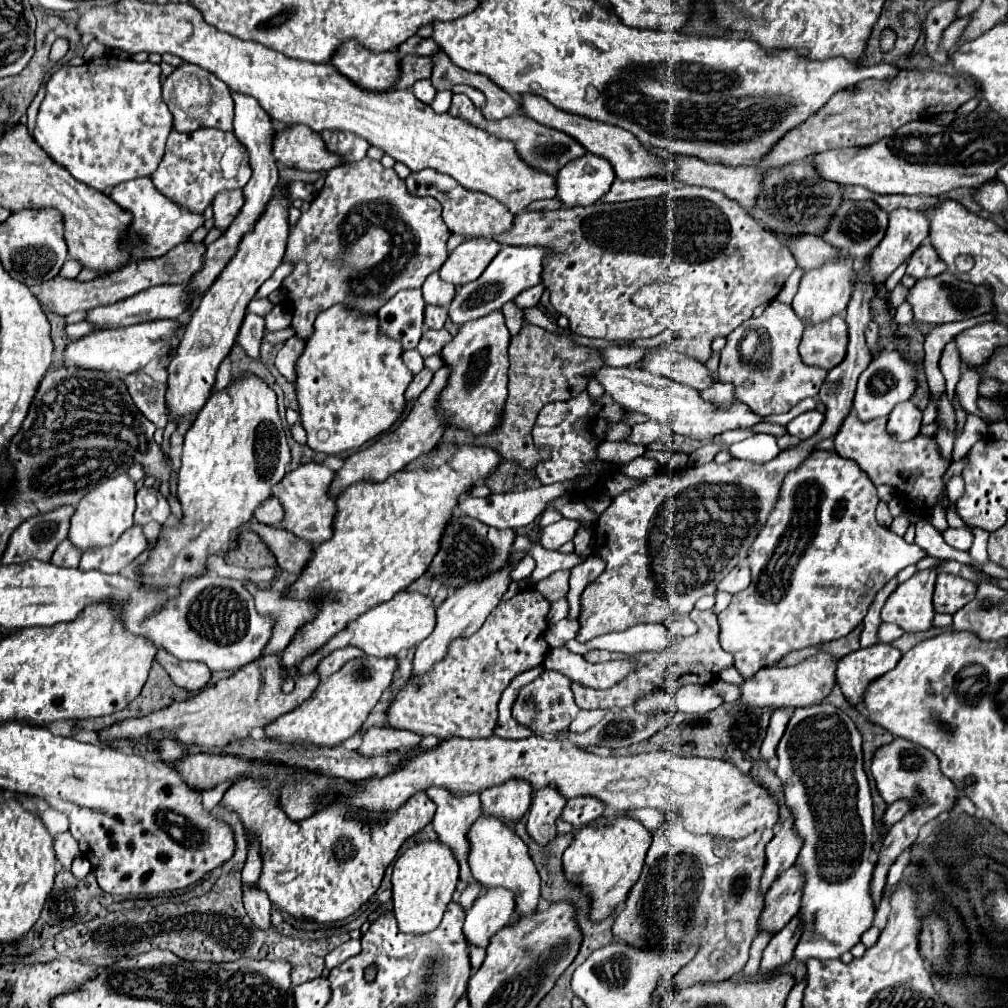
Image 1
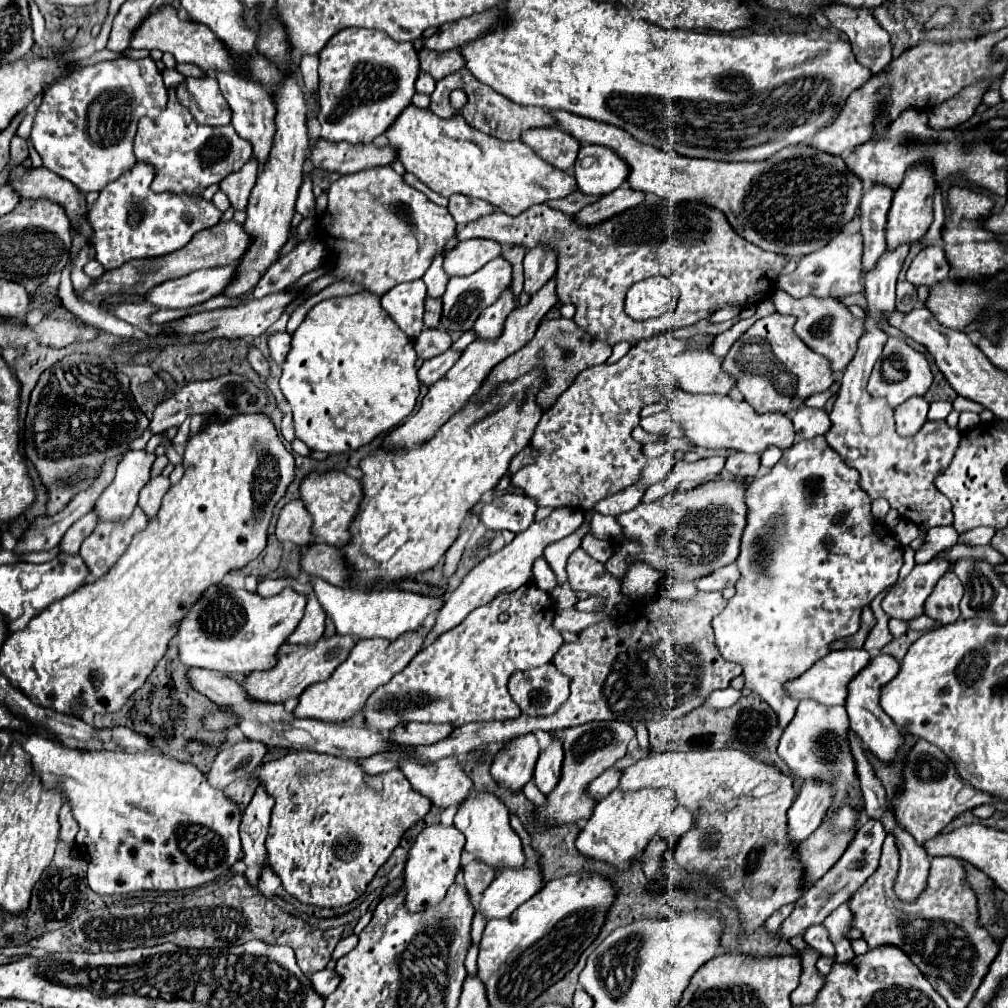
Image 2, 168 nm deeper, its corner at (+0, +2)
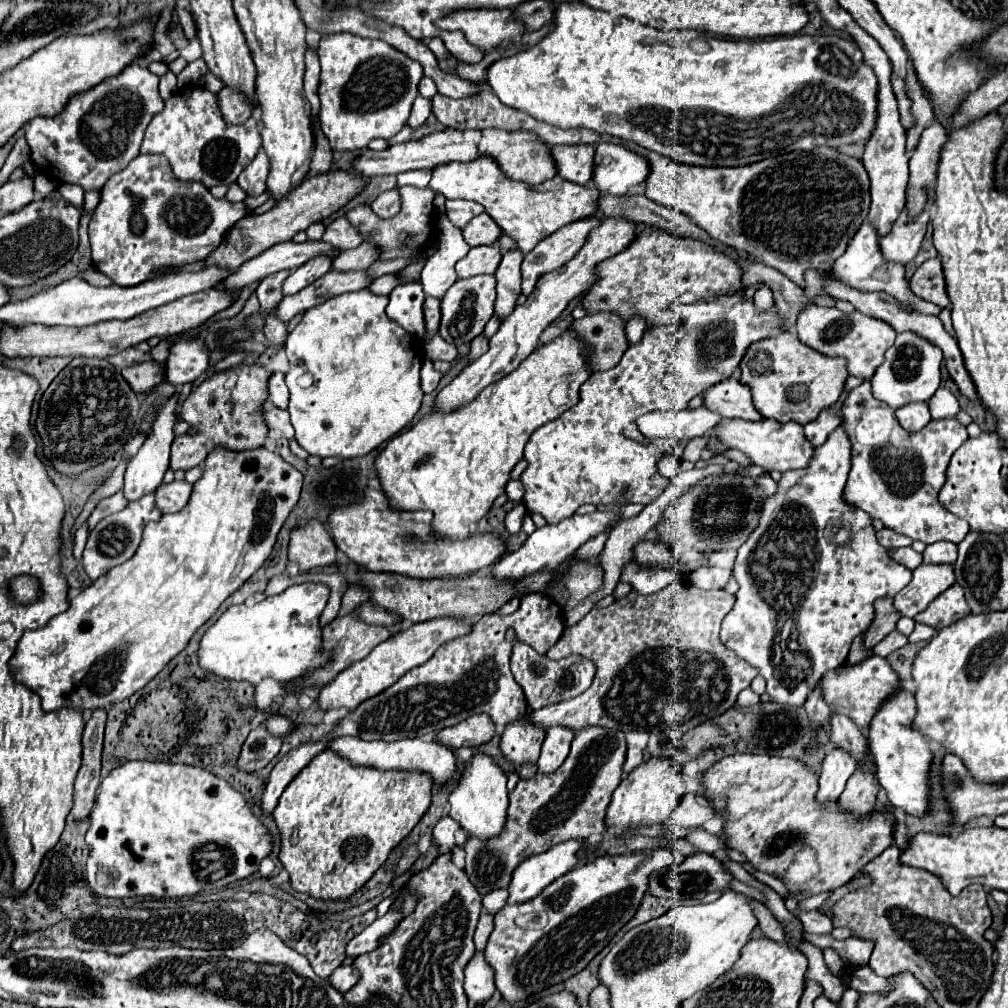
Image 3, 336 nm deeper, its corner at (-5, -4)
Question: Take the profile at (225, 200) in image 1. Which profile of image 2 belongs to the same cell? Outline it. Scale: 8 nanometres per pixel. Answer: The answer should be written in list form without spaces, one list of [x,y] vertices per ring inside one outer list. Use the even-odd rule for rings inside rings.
[[[252,158],[248,164],[242,166],[242,170],[228,174],[228,178],[224,178],[220,182],[220,190],[228,196],[230,206],[238,212],[238,210],[246,210],[250,192],[256,184],[256,176],[258,176],[258,166],[256,160]]]

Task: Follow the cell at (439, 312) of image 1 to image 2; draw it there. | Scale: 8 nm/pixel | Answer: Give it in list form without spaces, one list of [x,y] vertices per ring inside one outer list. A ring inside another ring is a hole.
[[[426,298],[424,313],[424,328],[438,328],[442,318],[442,302],[434,298]]]

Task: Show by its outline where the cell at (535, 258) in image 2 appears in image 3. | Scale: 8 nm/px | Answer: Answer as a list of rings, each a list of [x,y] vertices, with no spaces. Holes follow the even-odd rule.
[[[587,218],[567,224],[549,238],[541,240],[529,254],[525,254],[525,260],[521,264],[521,294],[529,296],[543,274],[553,272],[561,268],[567,260],[571,260],[585,242],[585,236],[597,226],[597,222],[597,218]]]

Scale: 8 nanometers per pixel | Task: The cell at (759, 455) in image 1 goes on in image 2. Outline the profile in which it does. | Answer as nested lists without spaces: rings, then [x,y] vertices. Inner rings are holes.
[[[768,446],[760,456],[762,456],[762,466],[764,466],[764,468],[772,468],[772,466],[780,460],[782,450],[780,450],[778,446]]]

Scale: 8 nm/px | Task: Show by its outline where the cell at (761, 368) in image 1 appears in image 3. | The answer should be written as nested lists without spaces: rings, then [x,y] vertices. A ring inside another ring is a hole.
[[[789,330],[751,344],[739,368],[739,382],[751,390],[753,406],[761,412],[761,416],[777,422],[793,420],[803,426],[815,420],[823,408],[829,408],[839,400],[849,376],[845,358],[819,354],[817,350],[805,346],[797,334]]]

